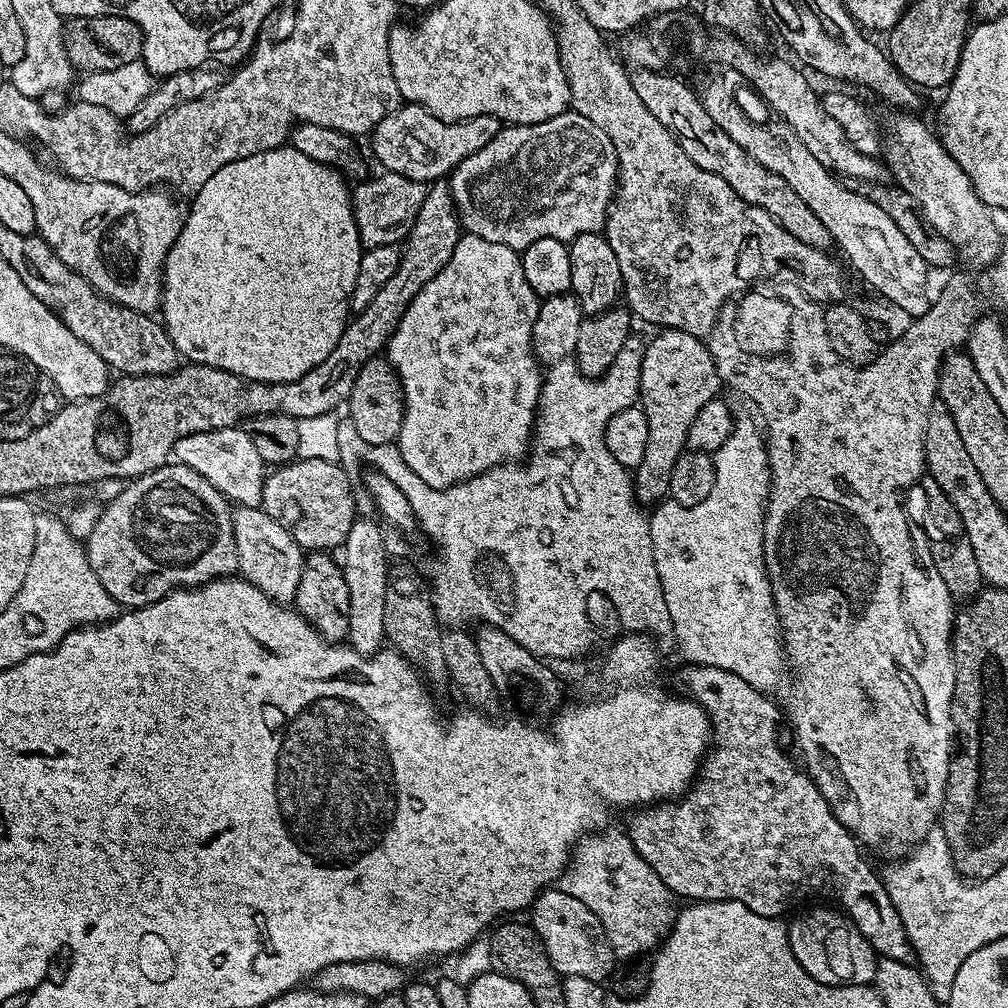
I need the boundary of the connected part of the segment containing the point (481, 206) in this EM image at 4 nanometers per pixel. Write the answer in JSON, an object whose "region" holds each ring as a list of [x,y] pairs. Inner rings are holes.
{"region":[[[569,110],[546,122],[501,127],[500,133],[486,142],[482,150],[470,154],[470,158],[462,158],[447,181],[461,229],[469,236],[517,250],[529,248],[538,238],[570,242],[583,232],[600,232],[605,227],[618,188],[614,142],[590,118]]]}

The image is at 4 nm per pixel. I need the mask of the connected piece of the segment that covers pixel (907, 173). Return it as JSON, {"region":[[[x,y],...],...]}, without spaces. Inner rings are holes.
{"region":[[[900,110],[892,115],[896,116],[888,120],[888,137],[886,134],[882,140],[882,152],[884,156],[888,155],[886,167],[891,179],[914,201],[925,225],[937,236],[943,236],[953,249],[958,248],[962,259],[981,266],[996,263],[1002,237],[992,221],[993,213],[978,198],[972,180],[954,158],[950,158],[939,135],[933,129],[931,132],[916,114]]]}

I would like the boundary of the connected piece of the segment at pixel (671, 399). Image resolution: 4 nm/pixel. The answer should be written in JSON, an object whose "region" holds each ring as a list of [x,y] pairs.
{"region":[[[673,328],[657,331],[657,336],[643,349],[640,357],[640,399],[639,407],[646,414],[646,426],[650,430],[650,438],[646,438],[646,454],[642,454],[642,462],[634,469],[632,490],[634,499],[641,506],[655,506],[668,496],[670,490],[670,473],[674,470],[674,462],[678,462],[680,453],[685,451],[688,442],[690,422],[698,415],[698,410],[706,406],[706,402],[717,399],[722,381],[716,361],[708,352],[707,343],[701,337],[691,336],[685,332],[676,332]]]}

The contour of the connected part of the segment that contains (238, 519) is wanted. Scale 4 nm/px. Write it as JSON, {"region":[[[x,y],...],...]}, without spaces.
{"region":[[[237,507],[233,513],[232,533],[241,577],[258,586],[273,603],[291,605],[296,599],[298,583],[301,582],[305,557],[296,539],[260,507]]]}

